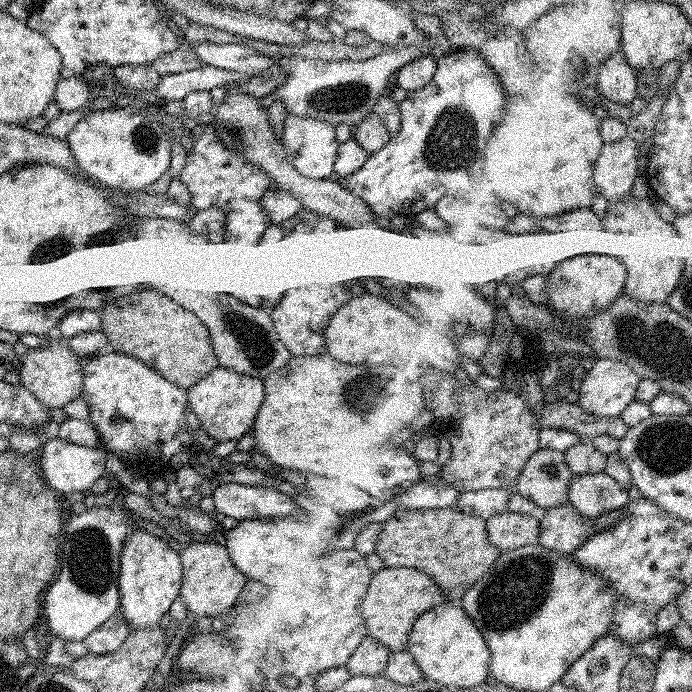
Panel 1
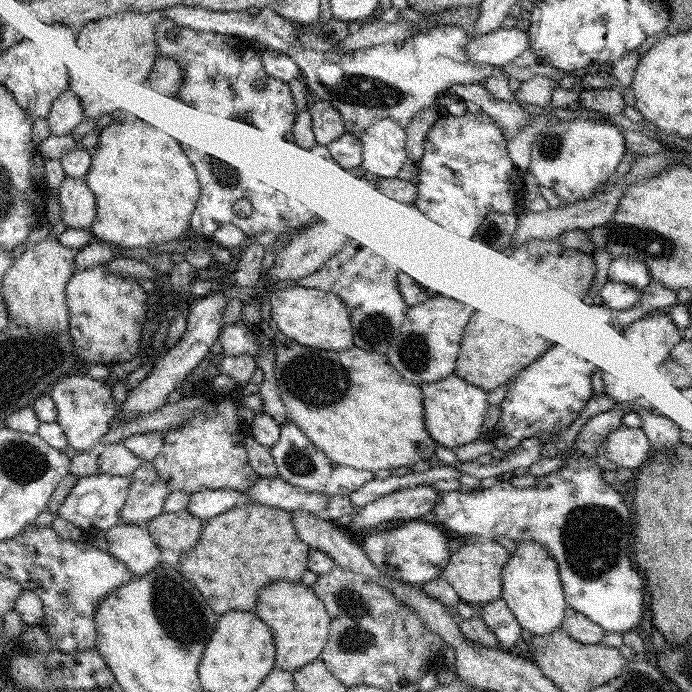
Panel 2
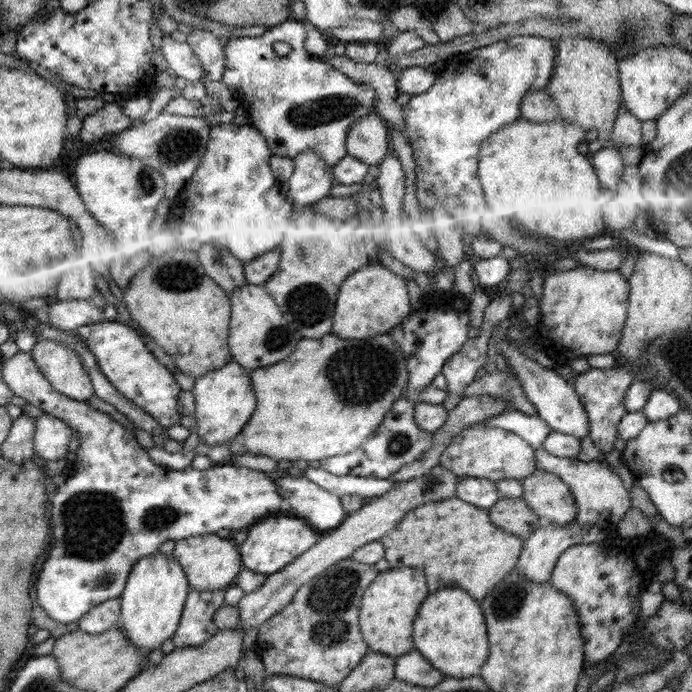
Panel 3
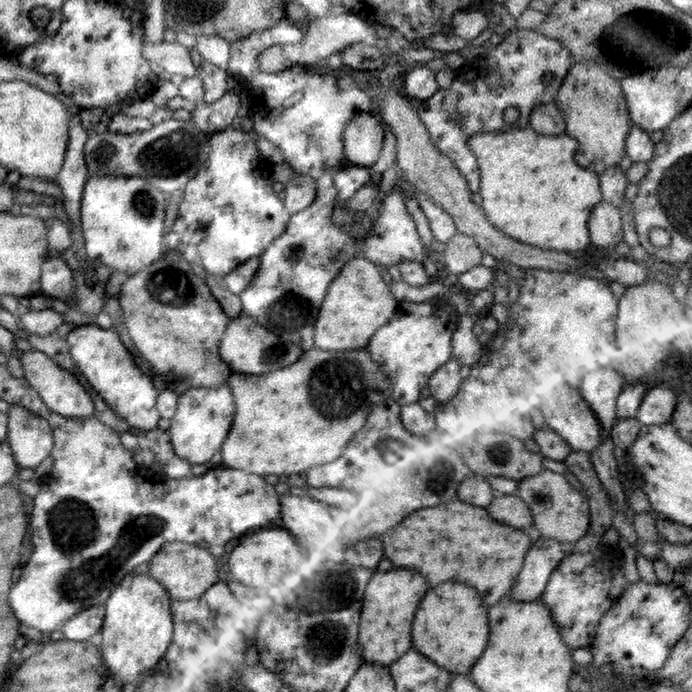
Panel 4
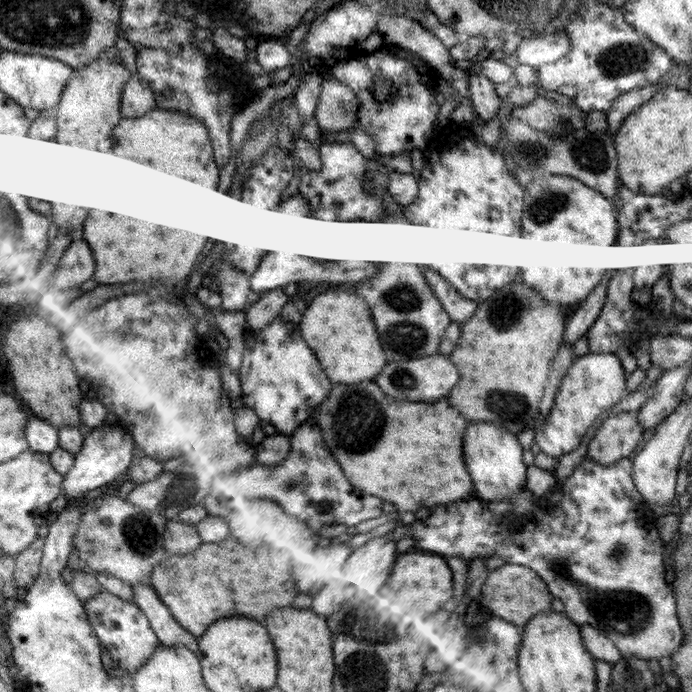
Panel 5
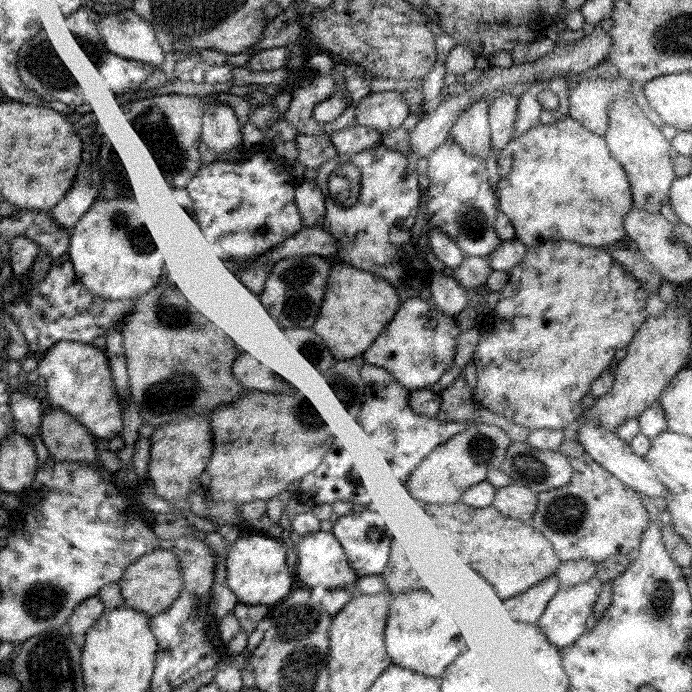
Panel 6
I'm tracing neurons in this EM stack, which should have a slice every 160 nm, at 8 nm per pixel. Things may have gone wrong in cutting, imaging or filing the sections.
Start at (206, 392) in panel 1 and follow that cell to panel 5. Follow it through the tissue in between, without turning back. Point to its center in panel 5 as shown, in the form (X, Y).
(493, 456)

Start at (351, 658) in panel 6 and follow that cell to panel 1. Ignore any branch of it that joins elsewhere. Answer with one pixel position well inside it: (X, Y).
(398, 594)

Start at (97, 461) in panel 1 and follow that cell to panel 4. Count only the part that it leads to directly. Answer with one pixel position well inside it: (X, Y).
(32, 439)

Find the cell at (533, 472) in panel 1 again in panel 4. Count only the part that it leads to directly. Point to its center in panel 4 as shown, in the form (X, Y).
(559, 512)

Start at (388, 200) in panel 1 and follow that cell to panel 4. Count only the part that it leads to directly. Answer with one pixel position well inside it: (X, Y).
(513, 75)

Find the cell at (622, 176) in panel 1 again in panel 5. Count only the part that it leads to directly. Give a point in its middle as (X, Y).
(75, 267)

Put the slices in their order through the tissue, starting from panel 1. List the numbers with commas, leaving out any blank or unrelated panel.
1, 2, 3, 4, 5, 6

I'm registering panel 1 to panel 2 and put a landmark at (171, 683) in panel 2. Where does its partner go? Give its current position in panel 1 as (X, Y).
(516, 676)

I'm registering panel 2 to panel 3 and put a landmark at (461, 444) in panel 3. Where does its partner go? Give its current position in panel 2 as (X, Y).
(232, 453)

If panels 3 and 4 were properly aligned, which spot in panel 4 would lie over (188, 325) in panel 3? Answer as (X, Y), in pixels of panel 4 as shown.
(175, 331)

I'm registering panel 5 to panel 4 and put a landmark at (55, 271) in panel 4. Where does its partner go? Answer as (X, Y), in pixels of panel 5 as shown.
(634, 284)

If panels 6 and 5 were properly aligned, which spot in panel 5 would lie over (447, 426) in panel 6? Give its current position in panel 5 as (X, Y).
(257, 475)

